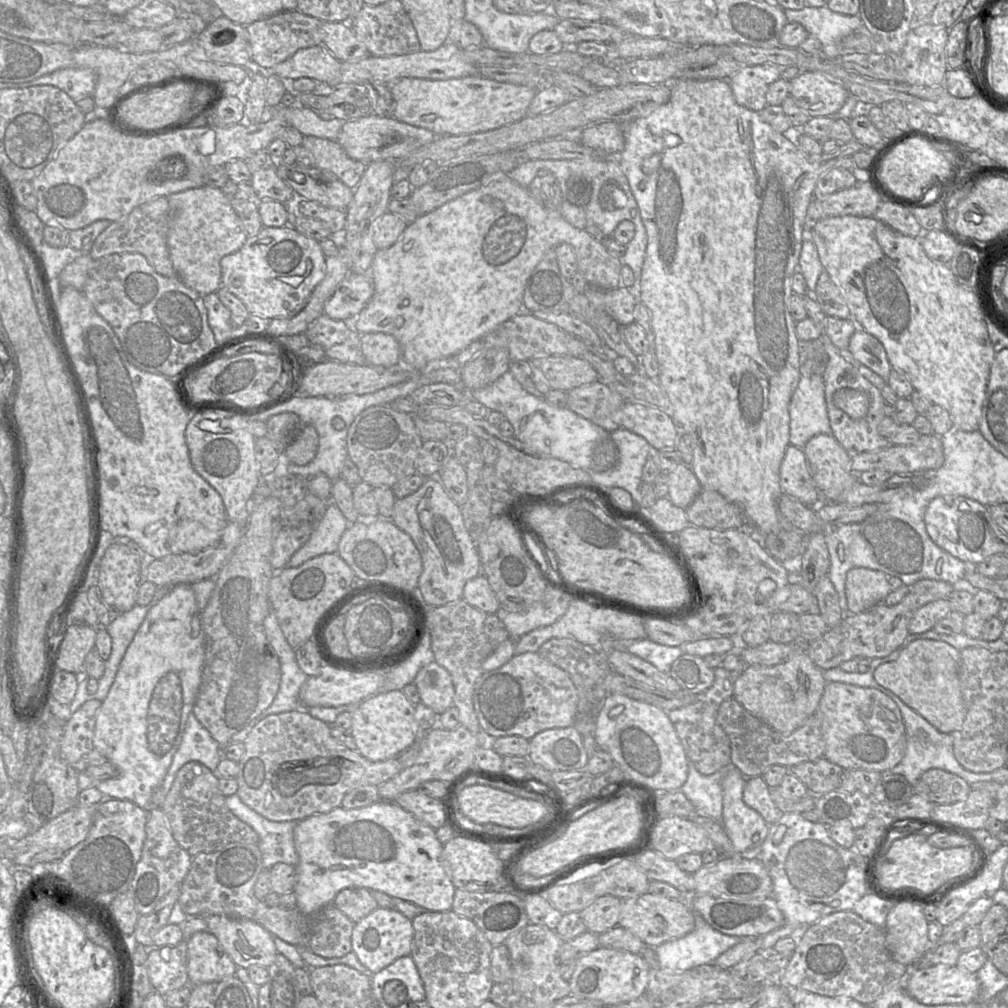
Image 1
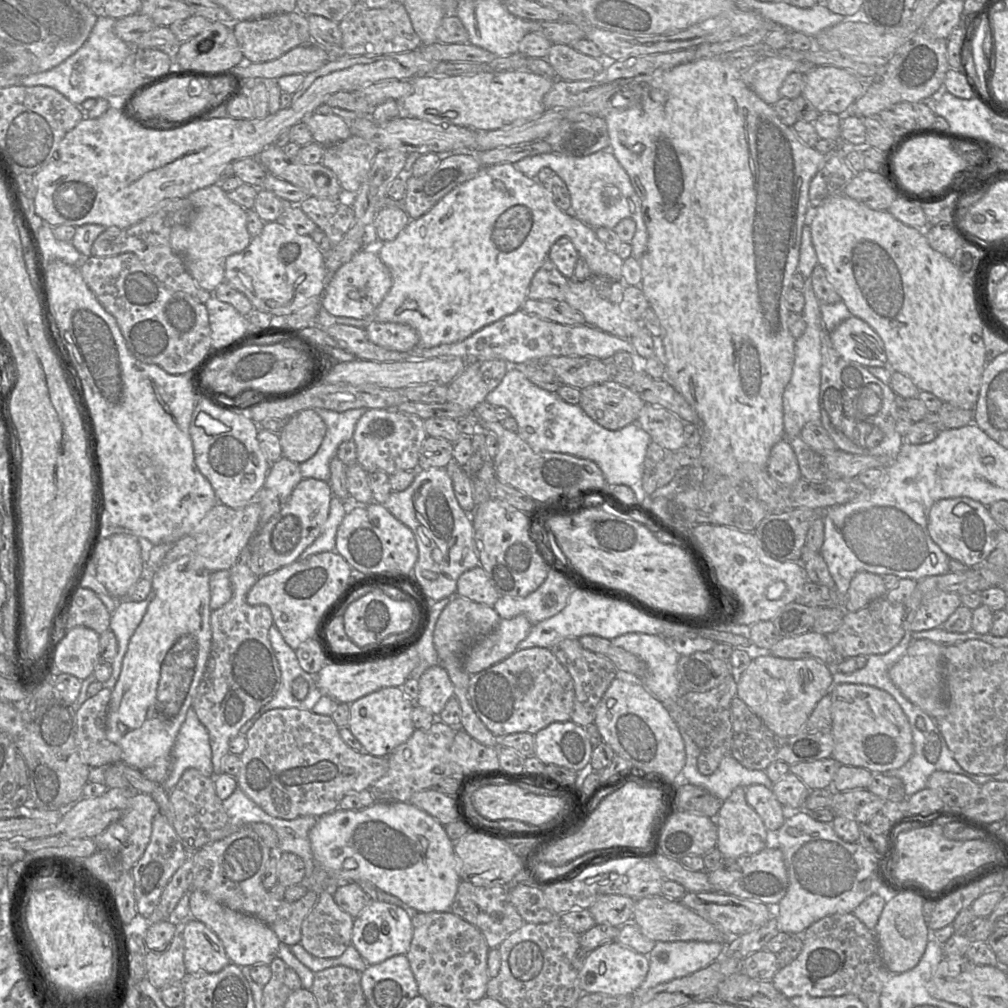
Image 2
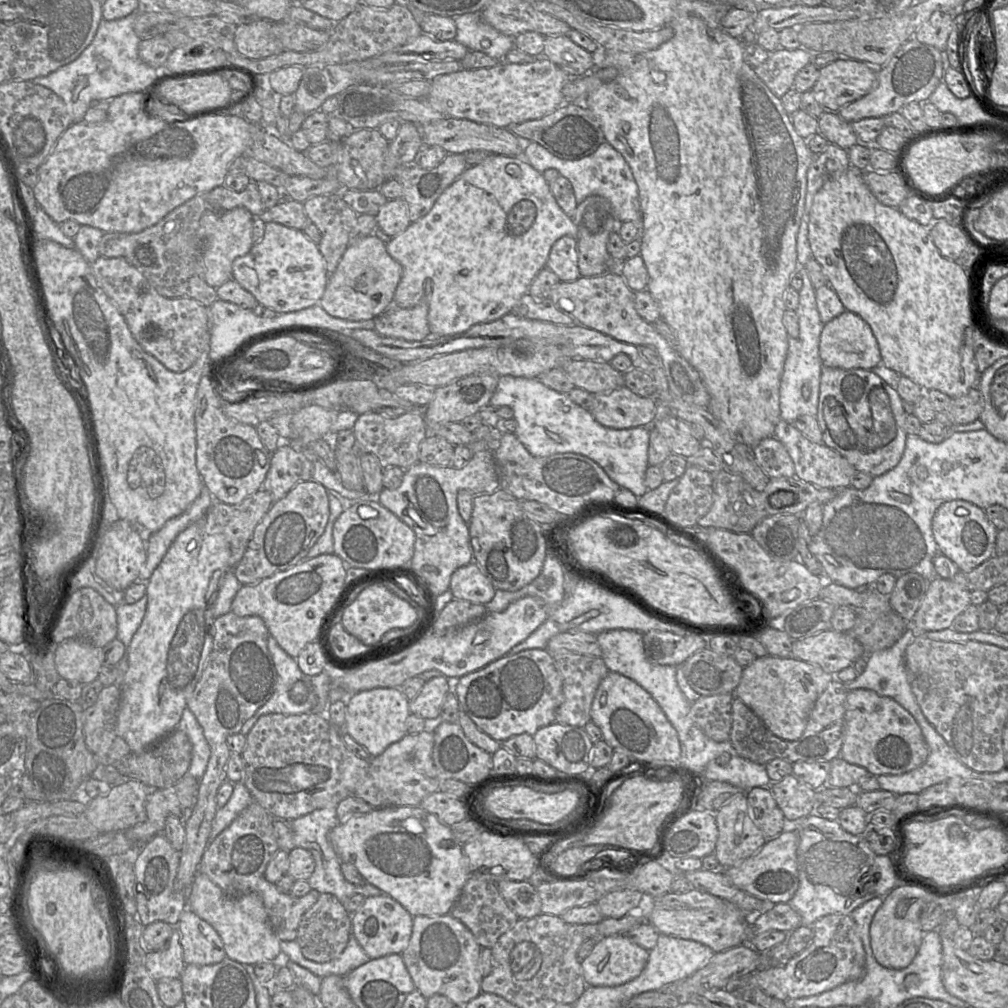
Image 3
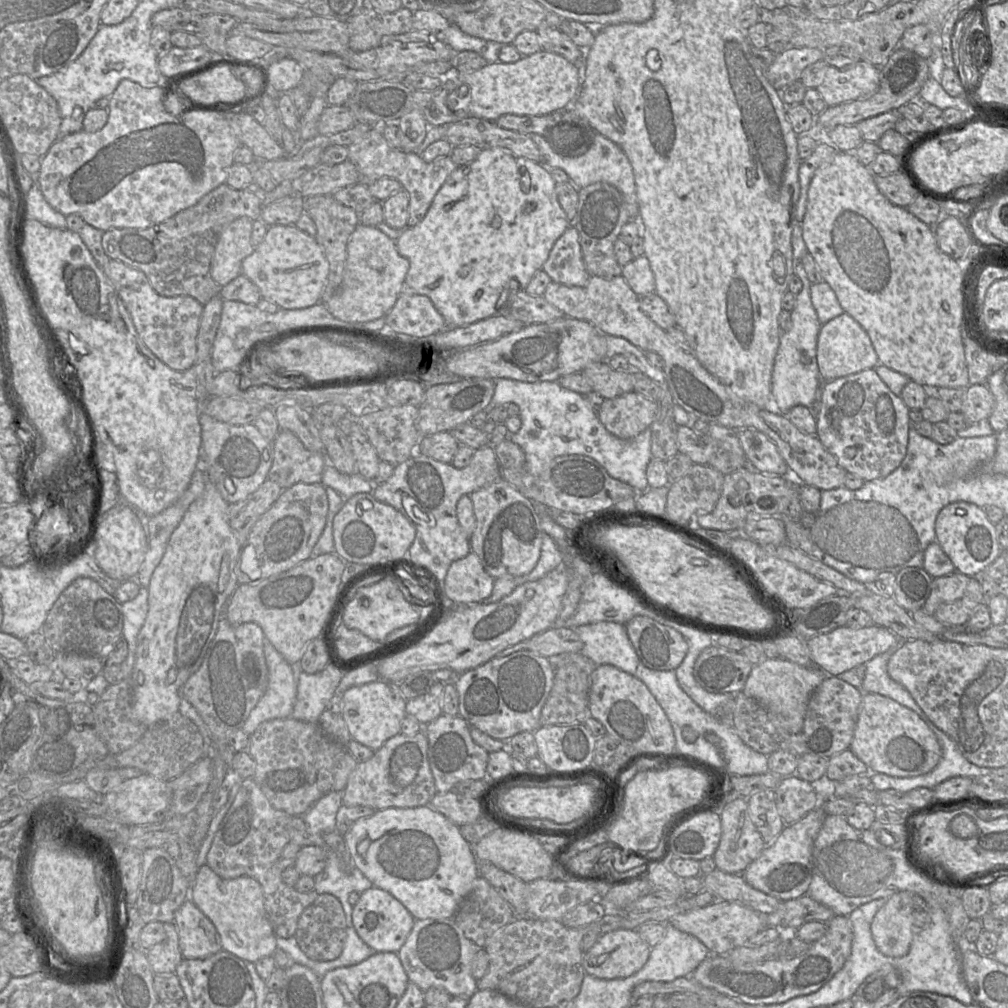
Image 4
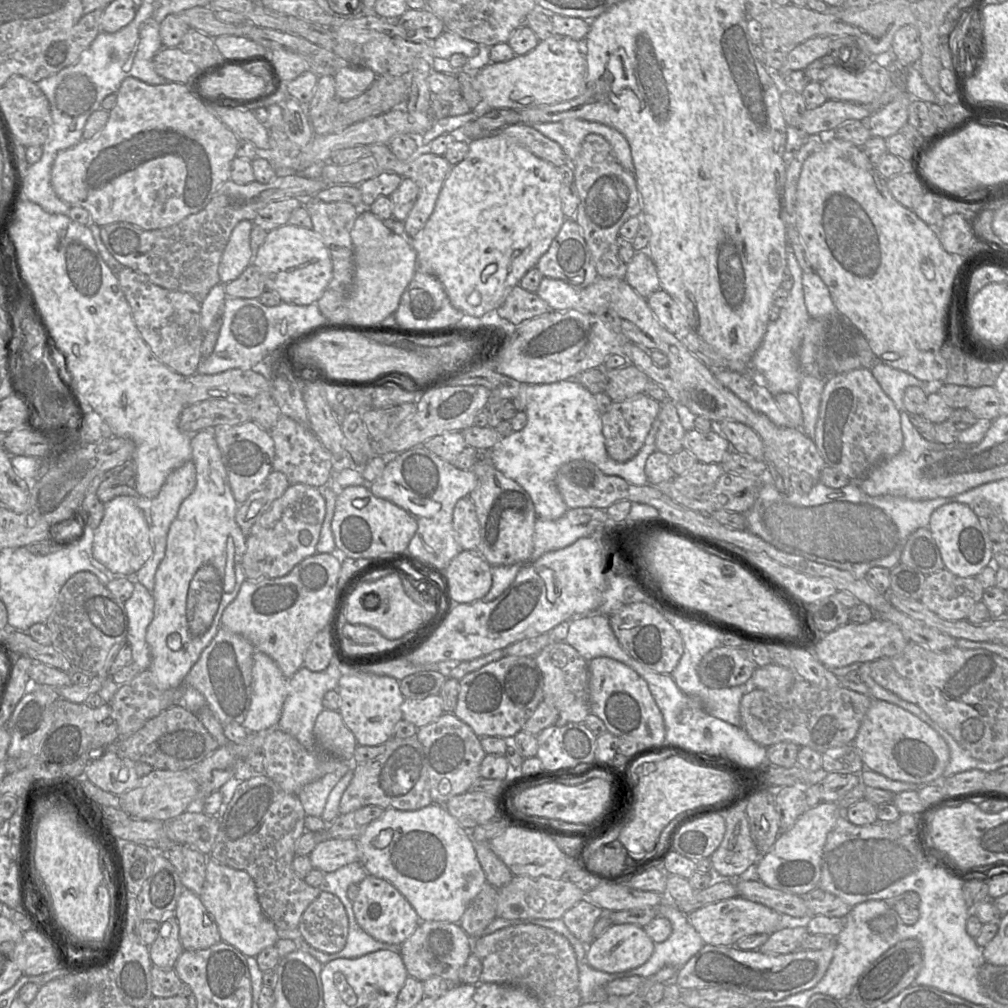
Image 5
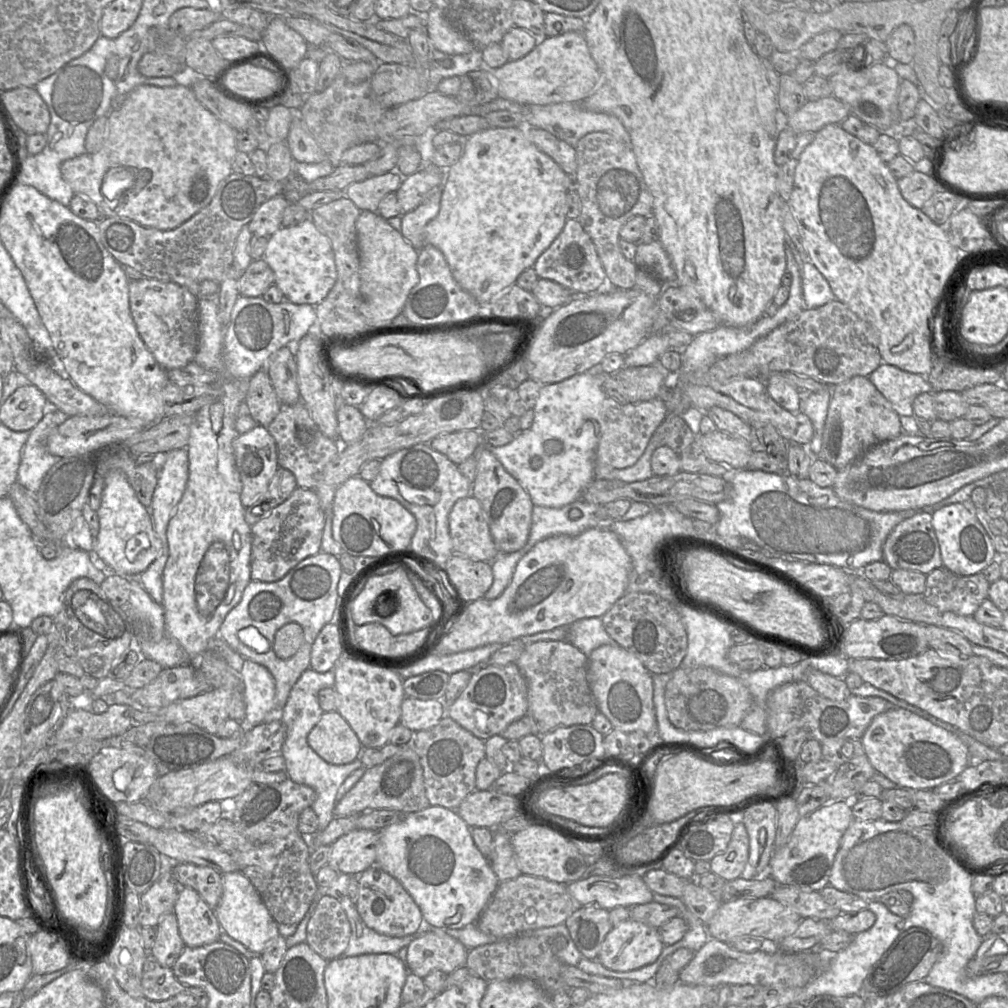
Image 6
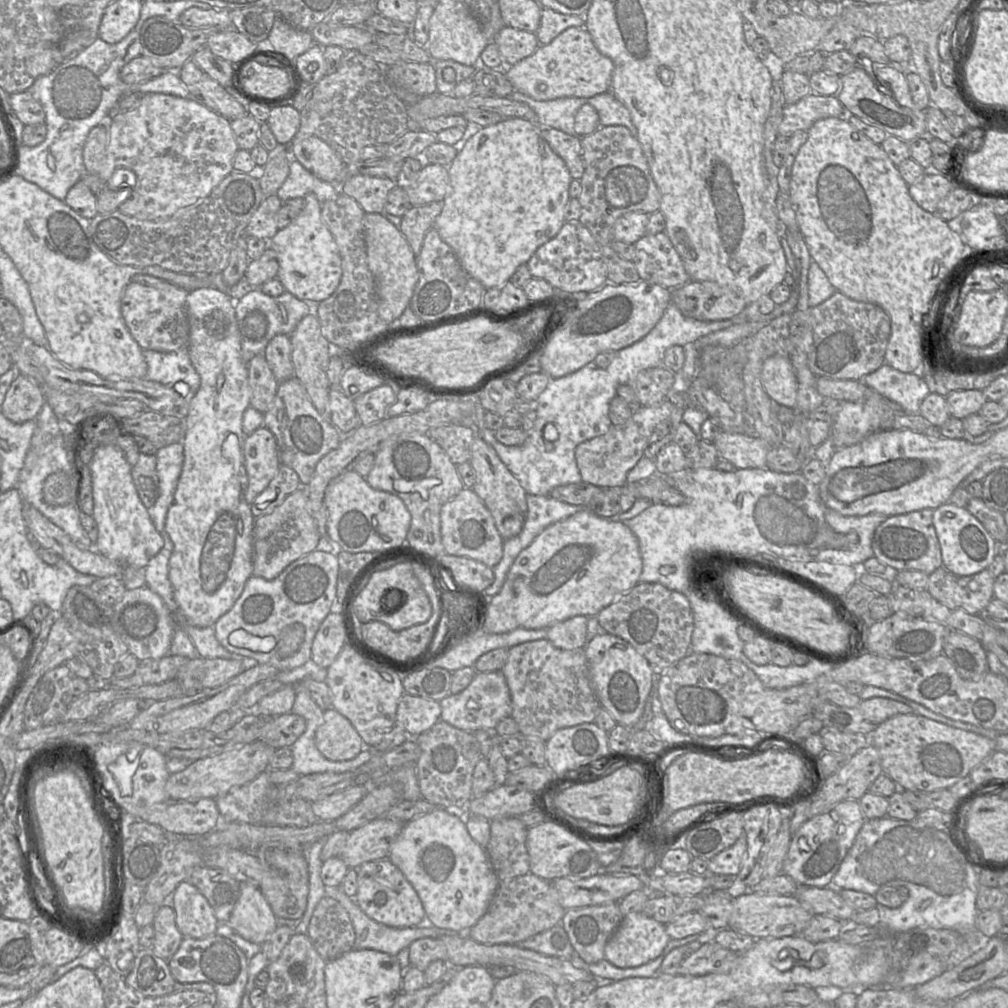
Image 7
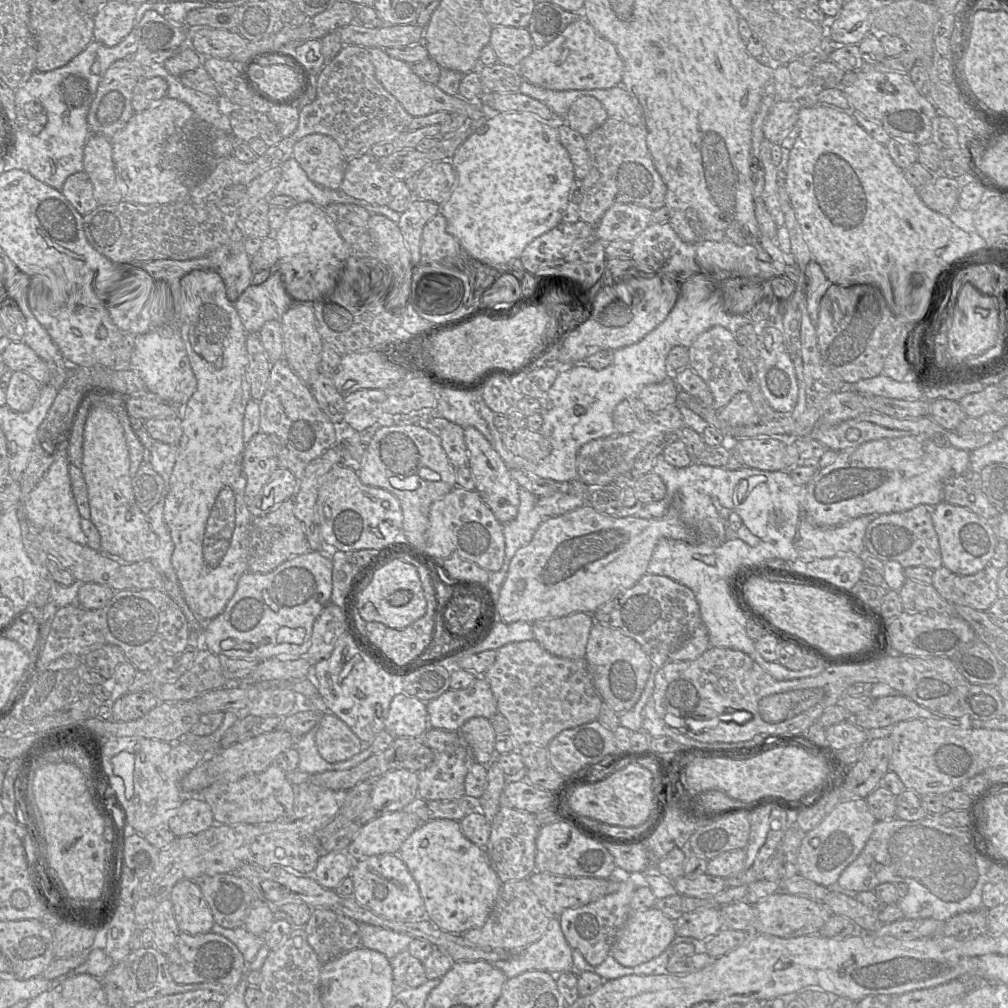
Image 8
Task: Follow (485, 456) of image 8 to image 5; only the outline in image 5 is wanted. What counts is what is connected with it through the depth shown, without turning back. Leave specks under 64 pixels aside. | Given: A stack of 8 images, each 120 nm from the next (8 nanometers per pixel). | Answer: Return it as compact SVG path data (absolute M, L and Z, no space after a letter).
M491 466L469 497L475 505L480 525L477 552L491 566L508 566L526 561L533 552L536 521L535 508L529 494L517 482Z

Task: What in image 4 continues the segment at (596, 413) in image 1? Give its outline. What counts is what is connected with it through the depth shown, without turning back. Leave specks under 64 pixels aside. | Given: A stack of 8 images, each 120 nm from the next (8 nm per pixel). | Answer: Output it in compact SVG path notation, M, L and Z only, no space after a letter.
M634 391L604 399L597 416L607 431L617 438L633 439L650 427L658 415L656 401Z

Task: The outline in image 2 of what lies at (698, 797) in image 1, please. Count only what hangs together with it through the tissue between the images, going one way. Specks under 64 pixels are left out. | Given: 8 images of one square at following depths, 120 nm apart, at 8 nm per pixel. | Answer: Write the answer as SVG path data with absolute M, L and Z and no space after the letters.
M679 728L684 741L686 761L681 771L679 783L688 783L707 790L725 801L739 786L747 788L753 784L764 785L771 789L773 782L764 770L750 770L742 766L731 754L722 758L718 768L711 775L702 775L697 767L700 750L683 728Z

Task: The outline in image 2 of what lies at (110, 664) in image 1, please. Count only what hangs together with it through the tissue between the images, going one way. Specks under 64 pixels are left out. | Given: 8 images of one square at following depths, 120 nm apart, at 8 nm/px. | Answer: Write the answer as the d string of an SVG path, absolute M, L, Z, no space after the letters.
M151 591L147 598L141 602L134 602L129 598L122 599L112 613L109 630L111 630L116 636L118 641L118 652L111 661L112 674L110 678L103 683L103 687L112 690L118 681L129 641L142 621L148 605L153 598L154 592Z

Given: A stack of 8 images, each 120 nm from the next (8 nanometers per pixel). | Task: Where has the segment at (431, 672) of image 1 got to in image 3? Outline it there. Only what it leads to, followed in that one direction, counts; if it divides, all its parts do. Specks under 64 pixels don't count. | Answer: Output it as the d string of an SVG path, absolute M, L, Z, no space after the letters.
M442 675L425 682L418 695L409 703L410 714L428 721L439 721L445 696L454 690L454 679L459 678L447 678Z

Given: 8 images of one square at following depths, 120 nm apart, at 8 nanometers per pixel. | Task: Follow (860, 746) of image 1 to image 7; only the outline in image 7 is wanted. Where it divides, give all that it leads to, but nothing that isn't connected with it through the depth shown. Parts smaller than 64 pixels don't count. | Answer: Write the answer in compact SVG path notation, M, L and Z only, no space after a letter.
M915 713L894 715L889 719L885 720L884 722L882 722L871 734L865 734L865 735L870 735L870 744L873 745L879 753L882 773L891 778L898 785L899 789L920 791L920 792L932 792L939 789L948 789L950 786L958 782L960 779L969 775L969 773L975 766L977 766L980 762L989 757L995 751L995 742L988 737L970 731L955 728L928 719L926 717L920 716Z

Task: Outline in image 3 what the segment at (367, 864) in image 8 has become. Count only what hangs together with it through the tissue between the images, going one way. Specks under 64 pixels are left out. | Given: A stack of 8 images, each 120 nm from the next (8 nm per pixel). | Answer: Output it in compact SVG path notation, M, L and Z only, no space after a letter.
M389 895L366 897L362 906L352 913L351 932L371 959L389 954L401 954L408 946L413 930L413 916Z

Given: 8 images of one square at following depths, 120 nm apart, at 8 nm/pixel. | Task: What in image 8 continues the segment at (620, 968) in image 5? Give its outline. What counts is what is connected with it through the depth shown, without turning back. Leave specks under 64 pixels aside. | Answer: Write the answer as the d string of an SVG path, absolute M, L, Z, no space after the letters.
M656 907L633 911L617 934L610 954L626 967L634 967L660 955L676 937L675 923Z

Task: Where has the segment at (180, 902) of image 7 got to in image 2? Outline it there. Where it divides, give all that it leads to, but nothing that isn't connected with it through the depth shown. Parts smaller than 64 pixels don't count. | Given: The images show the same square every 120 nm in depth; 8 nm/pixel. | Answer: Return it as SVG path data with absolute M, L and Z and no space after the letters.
M189 919L182 931L184 966L188 975L217 973L230 962L218 936L205 924Z

